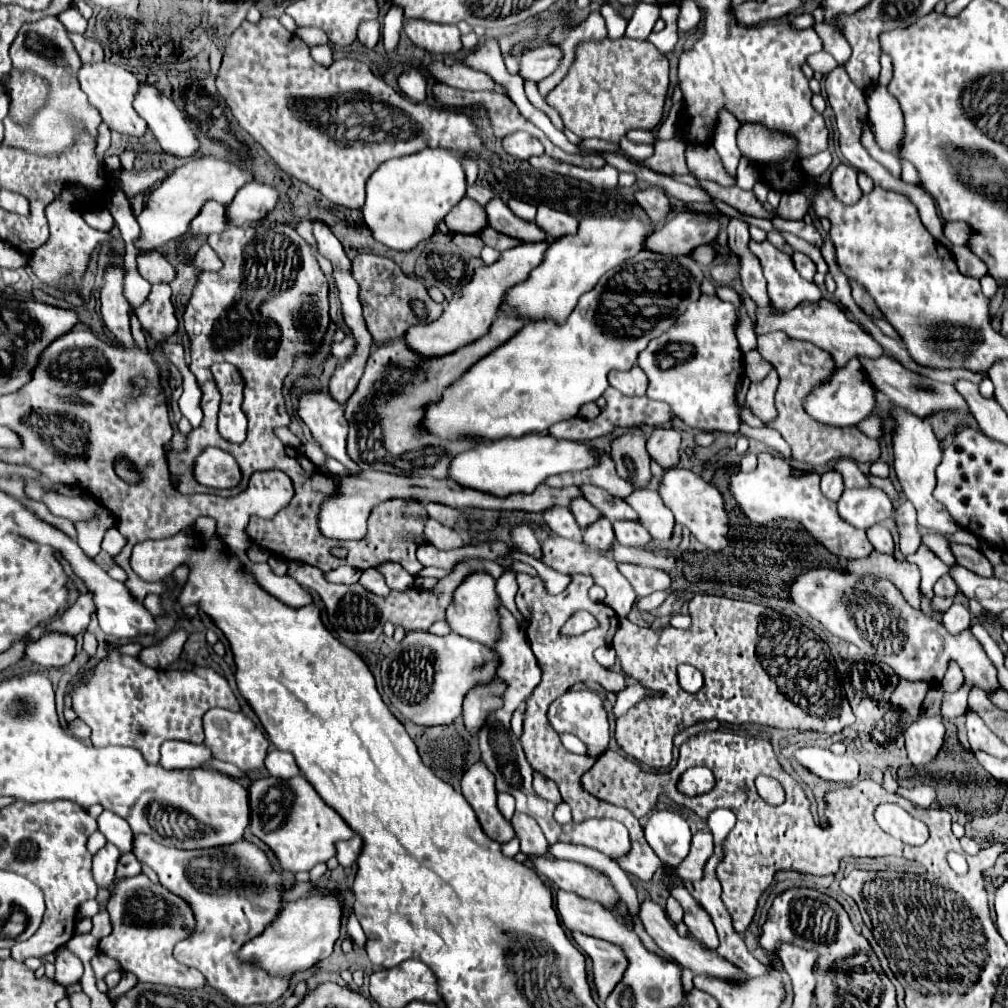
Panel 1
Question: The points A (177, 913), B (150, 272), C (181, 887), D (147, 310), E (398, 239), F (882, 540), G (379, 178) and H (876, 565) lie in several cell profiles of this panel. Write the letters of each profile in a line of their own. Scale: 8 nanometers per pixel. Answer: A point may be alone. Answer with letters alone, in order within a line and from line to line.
A
B
C
D
E G
F
H

